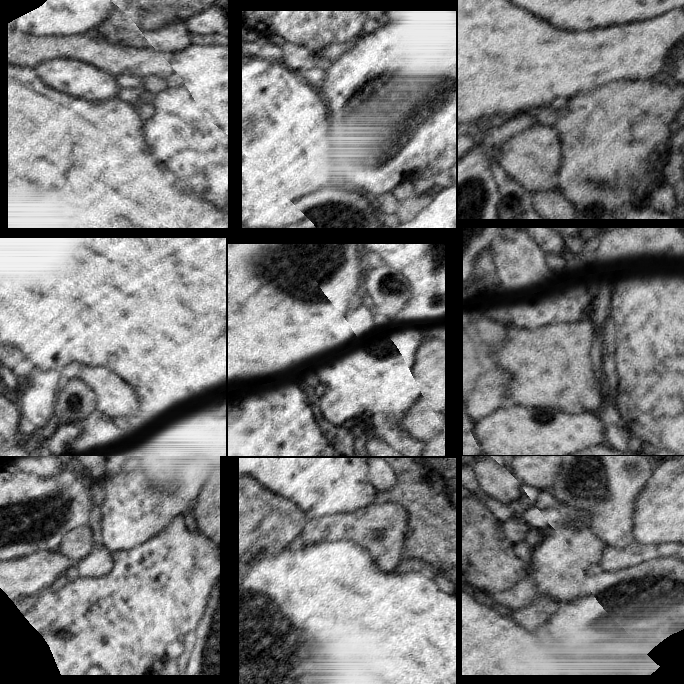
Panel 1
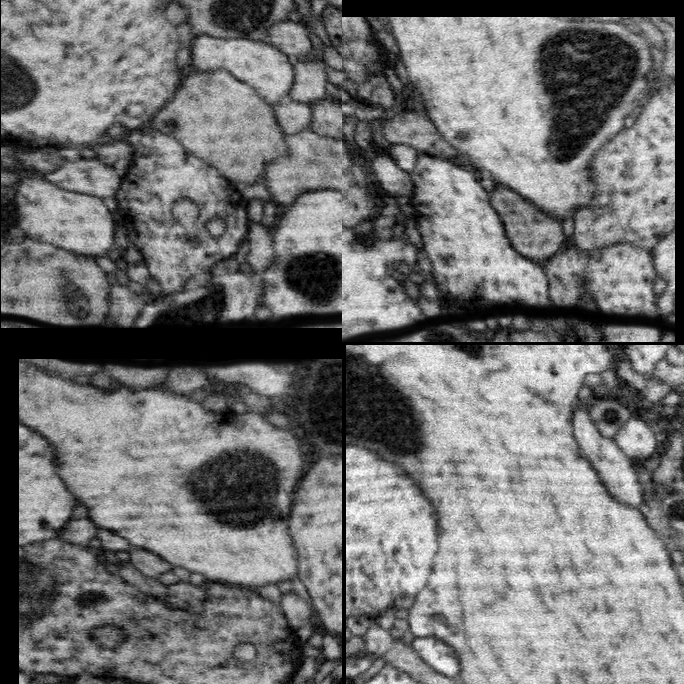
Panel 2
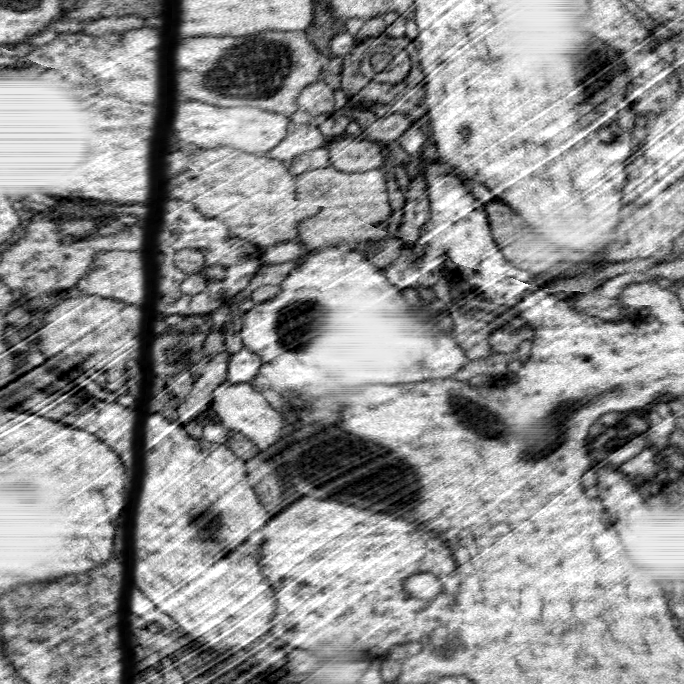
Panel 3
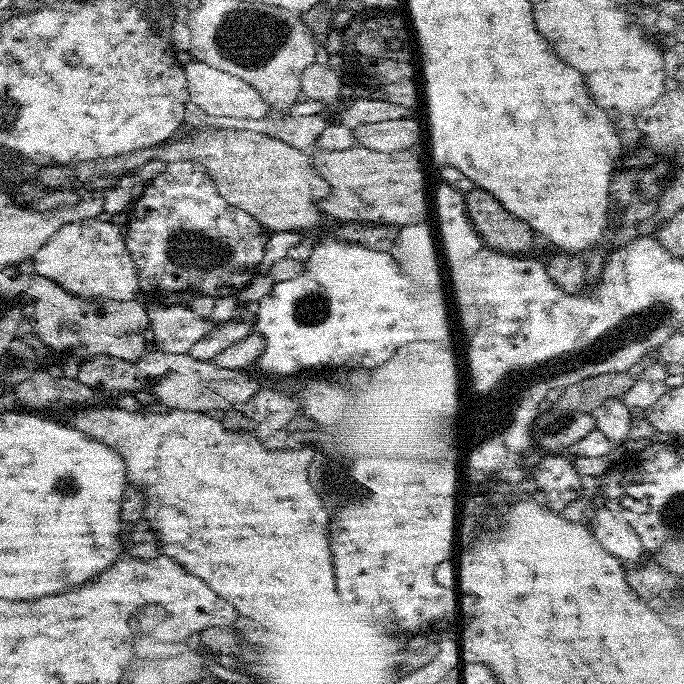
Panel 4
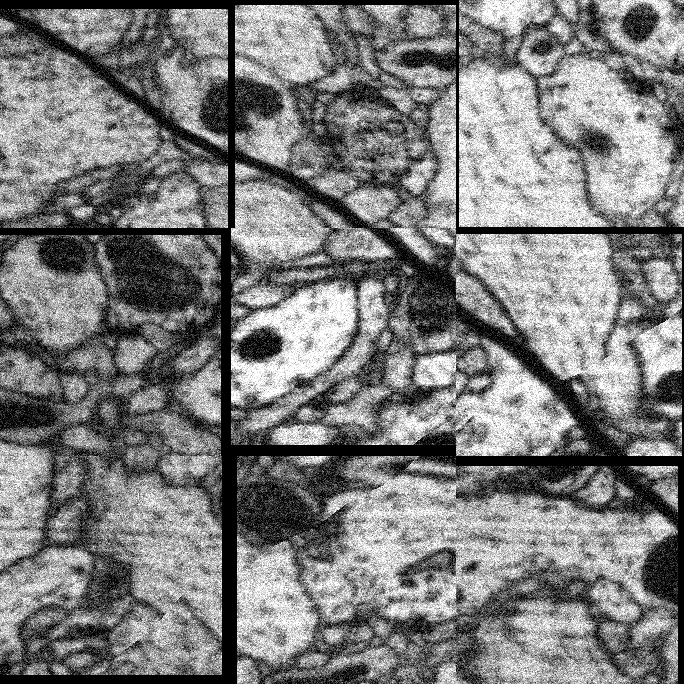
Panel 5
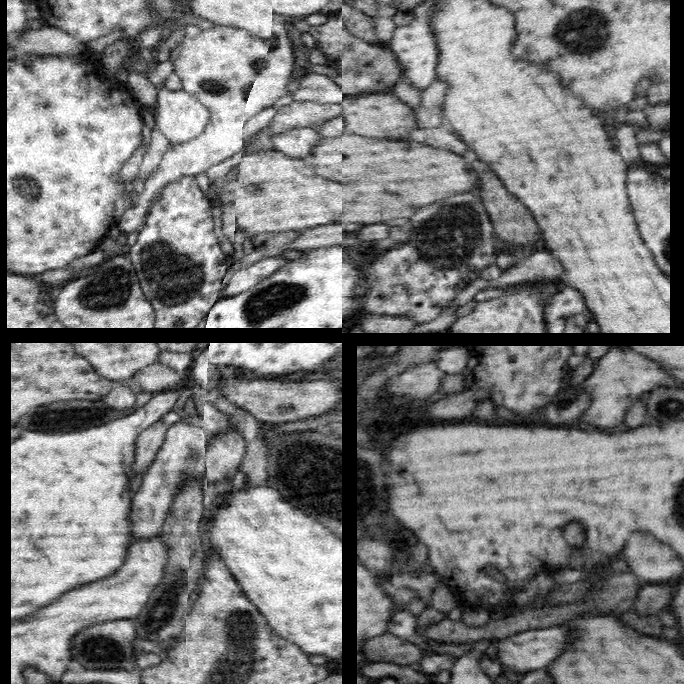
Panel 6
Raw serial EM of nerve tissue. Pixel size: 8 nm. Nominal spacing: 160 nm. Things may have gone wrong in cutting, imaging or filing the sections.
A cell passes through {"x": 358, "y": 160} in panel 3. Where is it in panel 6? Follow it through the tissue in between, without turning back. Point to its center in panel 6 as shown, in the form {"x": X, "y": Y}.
{"x": 378, "y": 116}

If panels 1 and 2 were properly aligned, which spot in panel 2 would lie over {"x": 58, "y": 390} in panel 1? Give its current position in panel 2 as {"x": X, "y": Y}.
{"x": 616, "y": 438}

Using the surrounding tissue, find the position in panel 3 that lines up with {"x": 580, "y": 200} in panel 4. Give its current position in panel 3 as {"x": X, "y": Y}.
{"x": 603, "y": 237}

